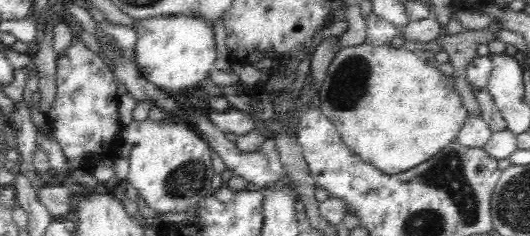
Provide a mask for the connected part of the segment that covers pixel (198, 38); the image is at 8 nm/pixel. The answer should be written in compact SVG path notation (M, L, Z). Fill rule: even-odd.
M158 16L138 20L136 60L141 75L155 87L168 93L192 89L208 78L216 61L216 41L212 27L199 17Z

